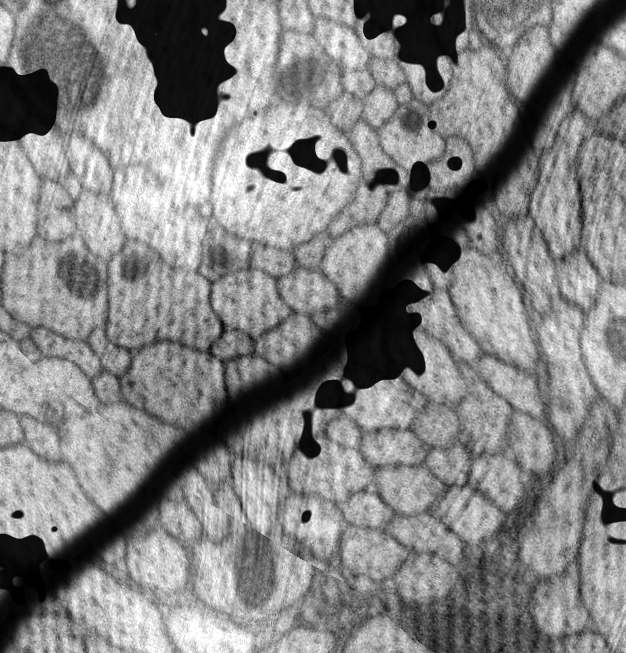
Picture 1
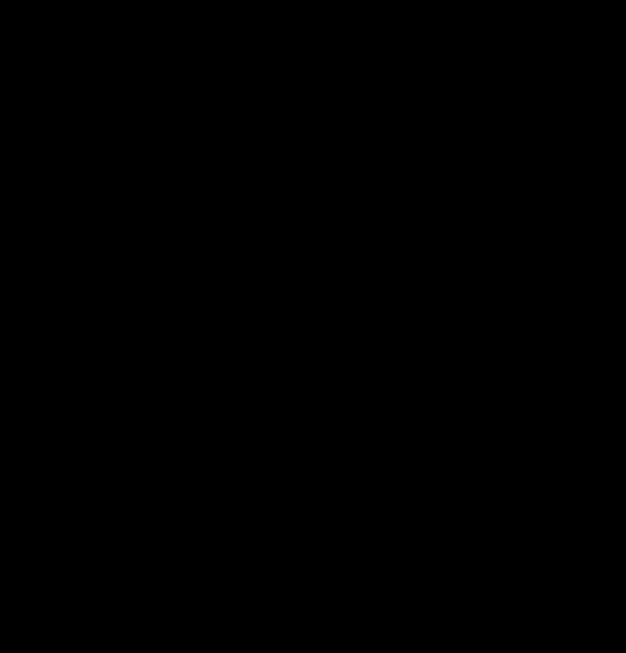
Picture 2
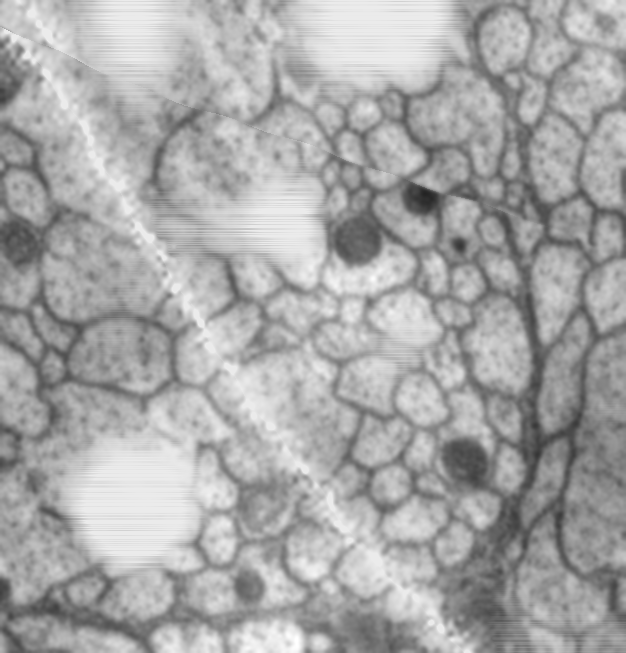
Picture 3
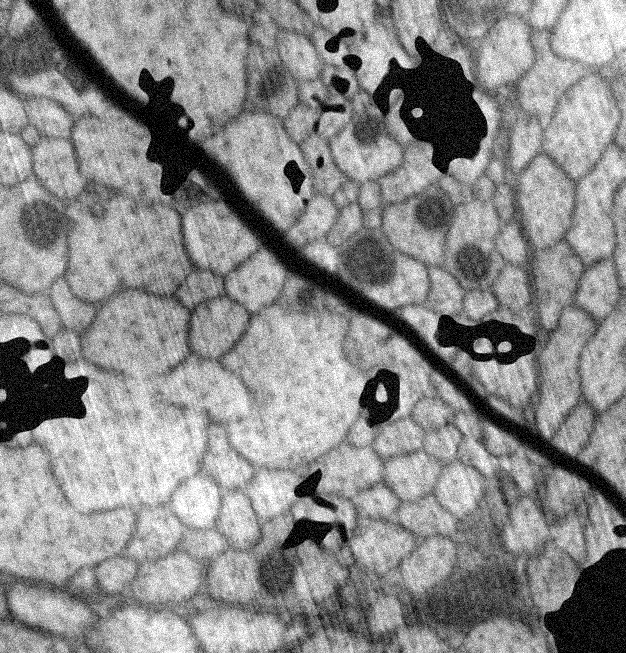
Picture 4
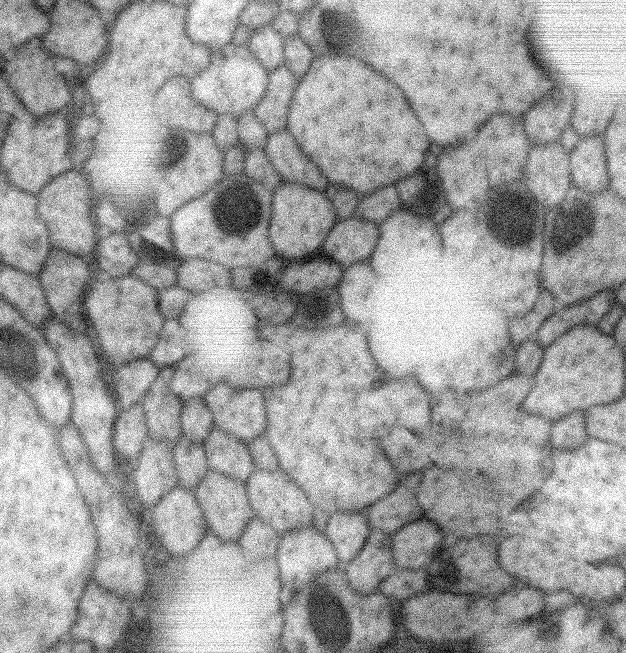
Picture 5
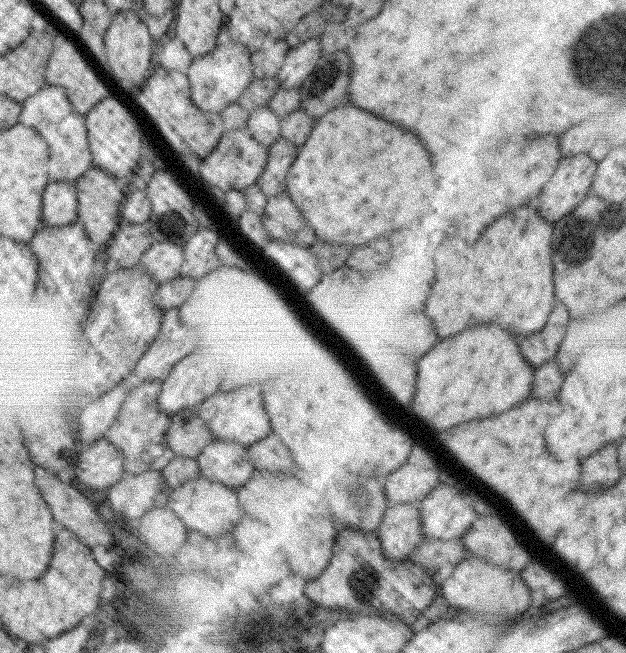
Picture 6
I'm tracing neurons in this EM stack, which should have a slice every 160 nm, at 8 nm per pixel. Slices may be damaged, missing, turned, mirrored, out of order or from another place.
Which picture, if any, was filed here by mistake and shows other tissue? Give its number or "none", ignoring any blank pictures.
none

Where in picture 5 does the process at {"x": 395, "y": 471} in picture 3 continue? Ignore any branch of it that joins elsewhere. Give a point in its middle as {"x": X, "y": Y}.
{"x": 221, "y": 451}

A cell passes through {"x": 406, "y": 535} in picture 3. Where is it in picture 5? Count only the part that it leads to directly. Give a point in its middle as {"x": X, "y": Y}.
{"x": 225, "y": 508}

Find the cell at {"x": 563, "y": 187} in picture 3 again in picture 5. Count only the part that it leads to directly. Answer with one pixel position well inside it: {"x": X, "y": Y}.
{"x": 64, "y": 203}

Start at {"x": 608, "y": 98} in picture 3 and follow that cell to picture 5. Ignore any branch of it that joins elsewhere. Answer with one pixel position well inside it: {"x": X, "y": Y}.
{"x": 36, "y": 155}

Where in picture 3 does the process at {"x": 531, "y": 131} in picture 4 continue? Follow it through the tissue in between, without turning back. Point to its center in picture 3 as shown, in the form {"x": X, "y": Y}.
{"x": 531, "y": 105}

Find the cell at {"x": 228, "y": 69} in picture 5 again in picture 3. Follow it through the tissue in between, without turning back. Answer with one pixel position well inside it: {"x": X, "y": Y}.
{"x": 397, "y": 157}

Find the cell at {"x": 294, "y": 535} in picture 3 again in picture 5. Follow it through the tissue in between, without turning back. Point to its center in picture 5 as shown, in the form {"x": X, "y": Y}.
{"x": 301, "y": 556}

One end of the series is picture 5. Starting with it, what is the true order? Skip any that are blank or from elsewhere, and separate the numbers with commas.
5, 1, 4, 6, 3

